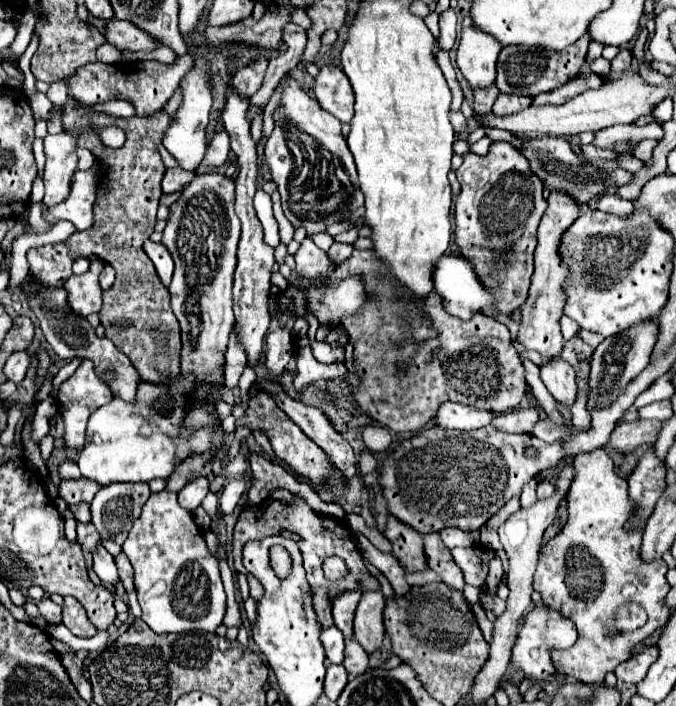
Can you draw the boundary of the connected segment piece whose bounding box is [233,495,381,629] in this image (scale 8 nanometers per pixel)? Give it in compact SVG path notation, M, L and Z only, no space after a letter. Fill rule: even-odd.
M293 495L295 501L293 505L281 505L279 501L273 501L269 507L261 507L259 505L245 505L241 515L239 515L239 521L235 525L235 535L233 537L271 537L271 535L281 535L283 531L291 531L291 533L297 533L301 539L297 541L299 549L301 549L301 555L303 555L303 565L305 565L305 571L307 571L307 581L311 585L311 591L313 591L313 609L317 613L317 621L321 623L323 629L331 627L333 625L333 617L331 617L331 605L333 605L333 599L337 595L341 595L341 591L353 591L353 587L361 587L363 591L377 591L381 589L379 581L367 571L365 567L365 561L363 561L363 553L359 551L359 545L357 541L353 539L351 535L351 529L347 527L345 521L341 519L335 519L335 517L329 517L329 515L321 515L317 511L313 511L307 501L299 495ZM327 555L339 555L341 559L345 559L347 567L349 567L349 575L343 583L339 585L329 585L323 577L323 571L321 571L321 563Z

